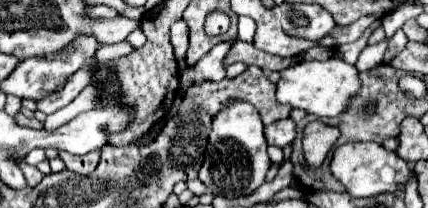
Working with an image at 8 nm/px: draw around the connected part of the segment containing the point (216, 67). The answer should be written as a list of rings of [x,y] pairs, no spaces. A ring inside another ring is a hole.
[[[234,40],[230,42],[220,42],[212,52],[208,52],[194,68],[184,68],[180,74],[180,92],[184,92],[190,82],[202,82],[202,80],[222,80],[226,76],[224,68],[224,58],[228,50],[232,48]]]

